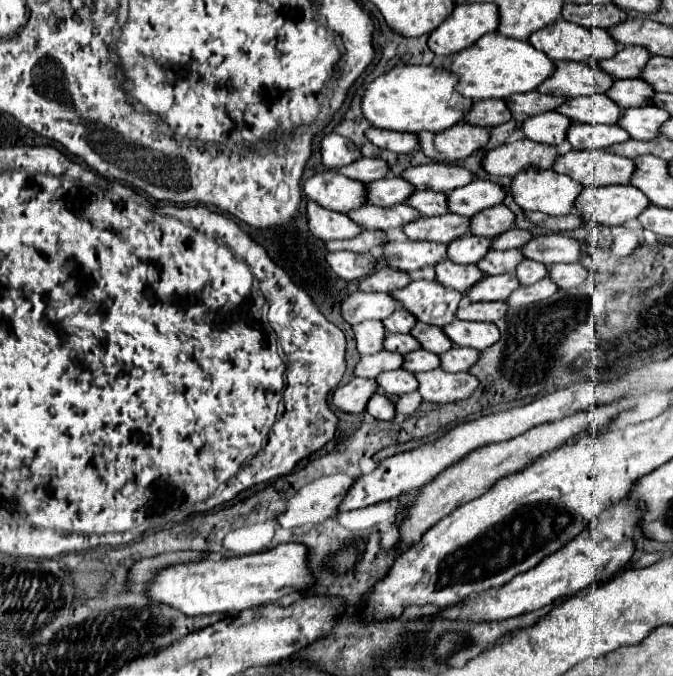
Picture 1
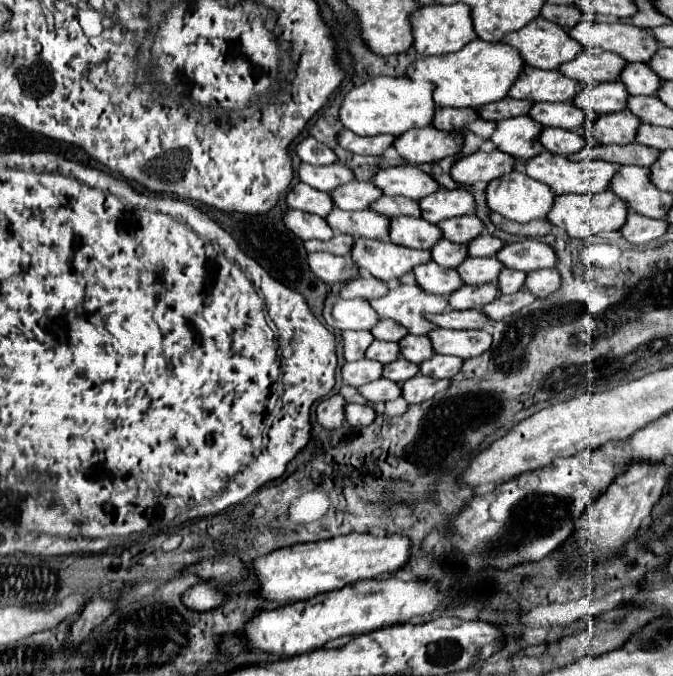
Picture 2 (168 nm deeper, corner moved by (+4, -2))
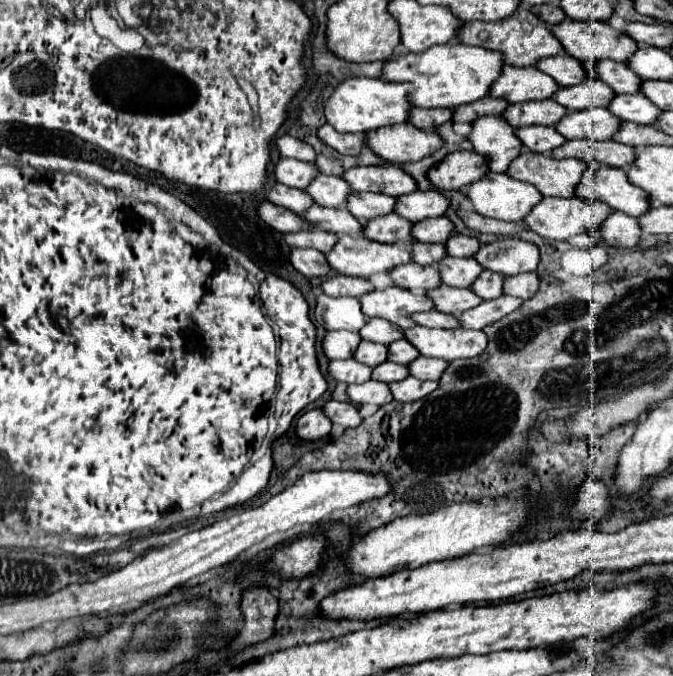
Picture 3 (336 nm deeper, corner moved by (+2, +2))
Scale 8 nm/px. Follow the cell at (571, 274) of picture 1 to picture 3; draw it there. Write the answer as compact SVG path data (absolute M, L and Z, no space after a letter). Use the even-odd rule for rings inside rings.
M536 271L514 275L514 277L504 281L504 293L516 295L516 297L522 297L522 299L534 297L538 293L538 287L540 287L540 275Z

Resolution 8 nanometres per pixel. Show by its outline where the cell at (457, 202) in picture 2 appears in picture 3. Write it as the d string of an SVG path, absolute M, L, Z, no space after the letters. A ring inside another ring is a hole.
M430 189L430 191L414 191L398 197L396 213L416 223L428 217L442 217L448 211L448 207L450 207L448 197L444 197L436 189Z

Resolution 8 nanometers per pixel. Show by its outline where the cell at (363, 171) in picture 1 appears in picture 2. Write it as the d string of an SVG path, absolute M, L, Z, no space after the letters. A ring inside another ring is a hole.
M338 163L314 167L314 165L300 165L298 167L298 179L318 191L330 191L332 187L338 187L340 183L352 181L352 171L344 171L344 167L338 167Z

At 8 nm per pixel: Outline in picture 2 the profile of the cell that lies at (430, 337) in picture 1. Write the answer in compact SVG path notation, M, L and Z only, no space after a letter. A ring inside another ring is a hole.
M406 335L398 345L400 345L400 355L404 359L416 363L416 365L420 365L422 361L426 361L426 359L430 359L434 355L432 347L430 347L430 343L426 339L426 335L422 335L422 337Z

